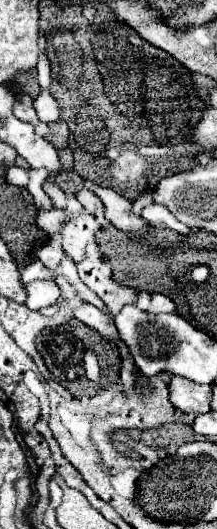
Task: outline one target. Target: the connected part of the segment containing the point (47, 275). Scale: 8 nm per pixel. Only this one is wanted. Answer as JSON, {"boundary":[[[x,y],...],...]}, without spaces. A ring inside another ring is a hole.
{"boundary":[[[36,260],[28,264],[22,272],[22,282],[32,282],[32,280],[56,280],[56,276],[40,260]]]}

